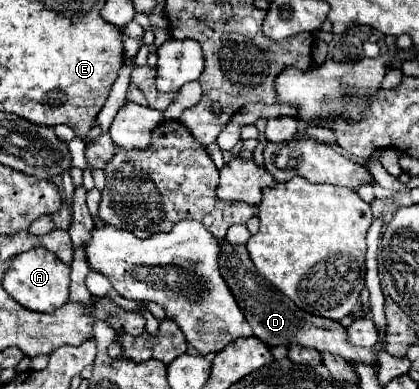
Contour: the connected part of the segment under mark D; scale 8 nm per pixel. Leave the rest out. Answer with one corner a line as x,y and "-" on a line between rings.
227,239
221,241
219,273
223,273
223,279
227,279
227,287
231,289
235,301
239,303
239,309
243,311
245,319
249,321
253,335
257,339
261,339
263,343
267,343
271,347
299,343
299,345
305,345
305,347
313,347
317,351
329,351
329,353
341,355
347,361
361,361
361,363
377,365
373,349
351,345
347,341
347,329
341,323
297,309
291,299
287,299
267,279
263,279
259,275
259,271
255,269
253,261
249,259
245,245
231,245

